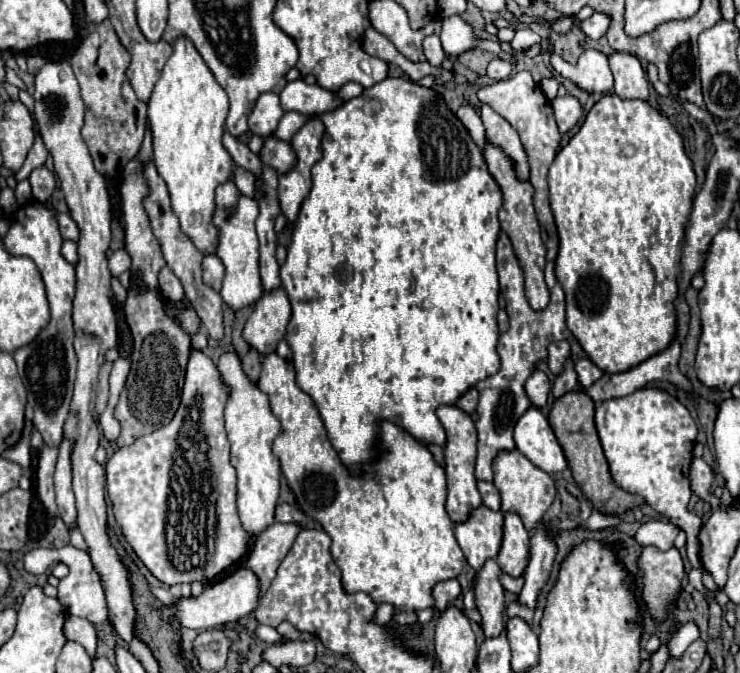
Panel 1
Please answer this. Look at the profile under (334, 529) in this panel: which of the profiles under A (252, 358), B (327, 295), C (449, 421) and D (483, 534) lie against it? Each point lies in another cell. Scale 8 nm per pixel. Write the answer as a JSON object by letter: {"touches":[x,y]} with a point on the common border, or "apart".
{"A":{"touches":[260,371]},"B":{"touches":[329,438]},"C":{"touches":[446,498]},"D":{"touches":[458,545]}}

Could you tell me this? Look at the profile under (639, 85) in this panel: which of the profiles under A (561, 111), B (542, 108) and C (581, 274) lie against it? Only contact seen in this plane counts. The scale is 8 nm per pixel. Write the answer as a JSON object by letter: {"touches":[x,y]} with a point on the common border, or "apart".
{"A":"apart","B":"apart","C":{"touches":[628,98]}}

